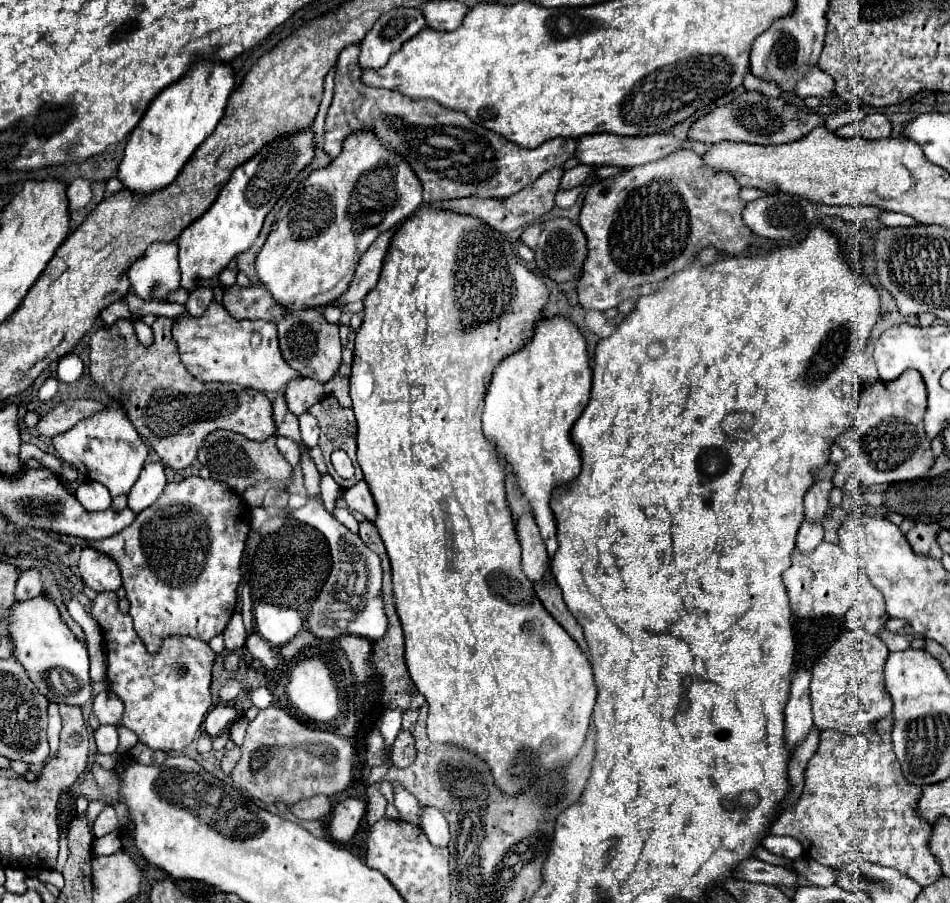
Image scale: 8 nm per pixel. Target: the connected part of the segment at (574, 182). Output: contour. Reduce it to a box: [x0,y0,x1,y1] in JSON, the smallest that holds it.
[560,164,596,190]

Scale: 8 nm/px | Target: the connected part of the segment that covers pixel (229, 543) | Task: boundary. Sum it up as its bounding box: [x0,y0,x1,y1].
[52,476,250,652]

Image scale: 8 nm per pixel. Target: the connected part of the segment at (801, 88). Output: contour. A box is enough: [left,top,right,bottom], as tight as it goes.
[794,66,834,98]

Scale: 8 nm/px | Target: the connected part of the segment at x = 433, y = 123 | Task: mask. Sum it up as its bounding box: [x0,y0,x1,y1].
[324,44,576,202]

